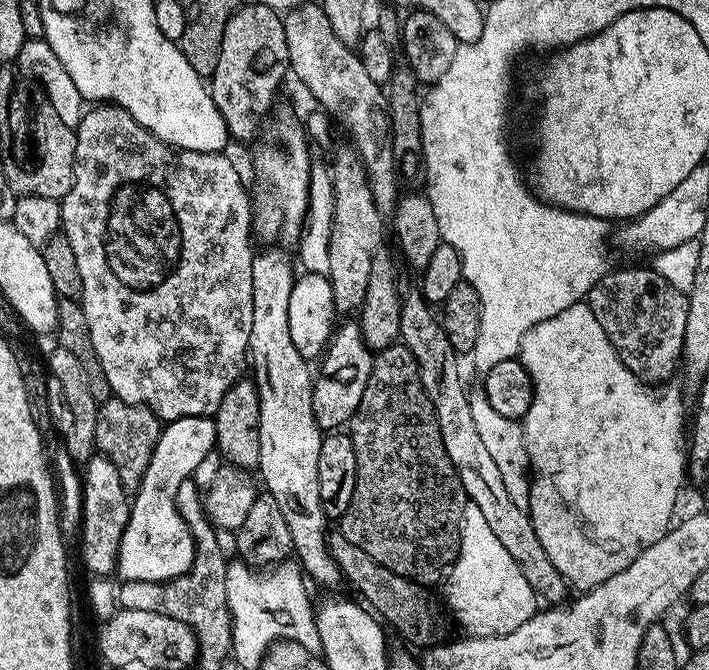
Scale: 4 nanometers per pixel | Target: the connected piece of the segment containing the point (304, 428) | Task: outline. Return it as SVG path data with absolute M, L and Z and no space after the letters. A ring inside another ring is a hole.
M268 246L265 252L257 251L252 257L252 281L254 282L254 322L250 322L250 342L248 354L250 368L254 373L258 398L260 399L260 441L262 442L262 454L260 455L260 467L258 476L264 479L263 487L278 502L283 516L286 518L286 526L290 526L290 538L292 539L292 551L298 561L305 577L313 585L325 584L328 590L336 590L341 587L342 577L334 558L328 549L328 534L330 521L324 517L322 510L322 498L318 495L318 454L322 450L324 436L322 430L316 424L314 418L314 406L312 405L312 385L314 372L309 361L298 354L294 347L294 341L290 338L290 290L294 286L297 273L292 272L292 264L288 256L280 248Z

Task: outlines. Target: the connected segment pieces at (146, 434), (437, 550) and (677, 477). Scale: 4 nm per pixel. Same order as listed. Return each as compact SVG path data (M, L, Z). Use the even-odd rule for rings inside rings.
M113 398L97 407L96 446L99 455L114 462L114 470L118 470L118 478L122 478L122 486L129 494L137 492L144 481L150 458L154 454L154 446L160 437L161 427L160 417L143 404L131 404Z
M403 342L394 343L386 350L375 353L370 370L370 382L366 382L366 390L362 393L362 402L358 402L358 410L352 415L350 421L350 435L354 442L354 454L358 458L358 482L354 486L354 498L350 502L350 506L344 517L338 522L338 531L350 542L354 542L354 546L359 546L370 558L374 558L374 562L378 562L378 566L386 566L386 570L404 576L408 580L414 580L421 586L436 583L439 585L442 577L451 569L452 563L456 561L456 556L460 553L459 530L462 527L466 497L462 482L444 449L442 434L438 430L438 422L432 409L432 403L428 401L428 395L422 386L422 378L418 374L414 354L410 354L410 350Z
M587 302L574 306L566 306L562 314L554 314L554 318L546 318L546 322L538 322L531 328L520 346L518 359L532 379L532 401L530 410L526 410L522 421L524 429L524 449L534 475L531 477L532 489L528 495L526 511L532 520L534 534L538 534L538 542L542 542L542 550L550 557L550 562L562 574L569 585L576 590L587 590L614 578L620 570L626 570L638 554L646 546L654 546L658 538L668 533L673 523L672 511L676 508L676 499L680 496L680 483L686 480L686 416L684 420L684 400L675 388L675 383L668 382L663 387L644 383L623 364L610 342L606 338L606 330L598 326L598 318L594 318L594 310L590 310Z

